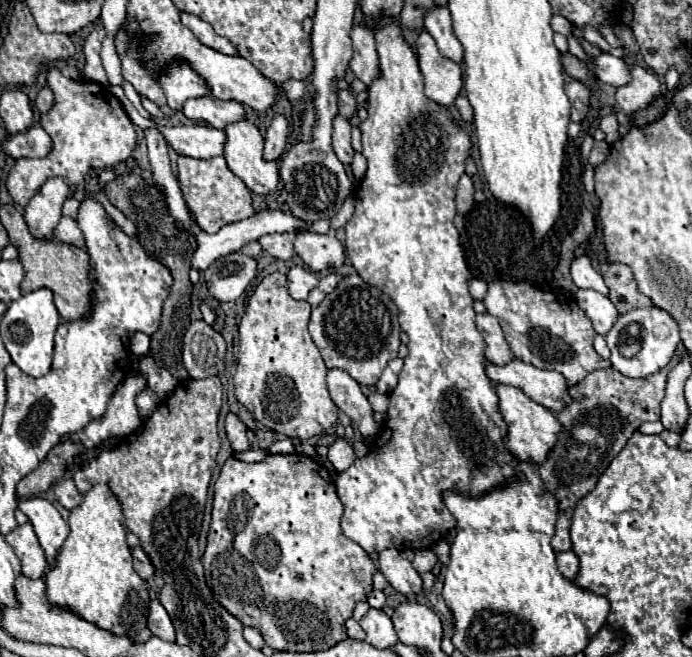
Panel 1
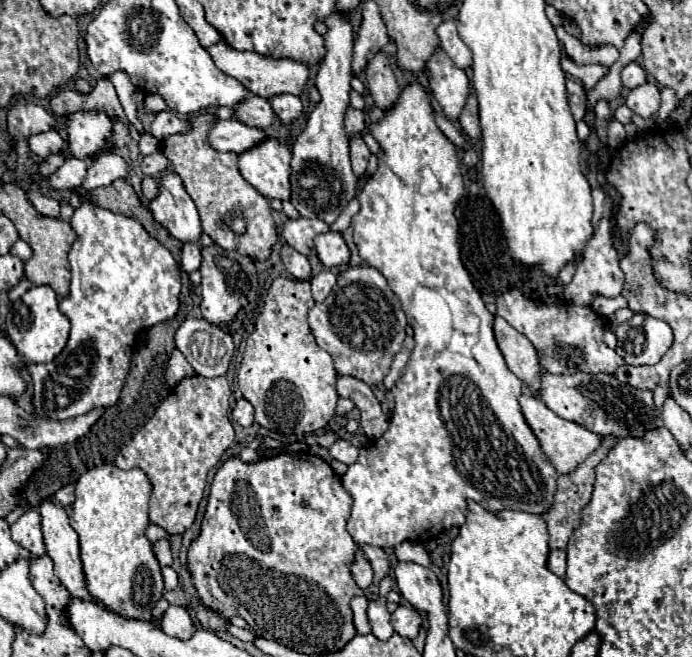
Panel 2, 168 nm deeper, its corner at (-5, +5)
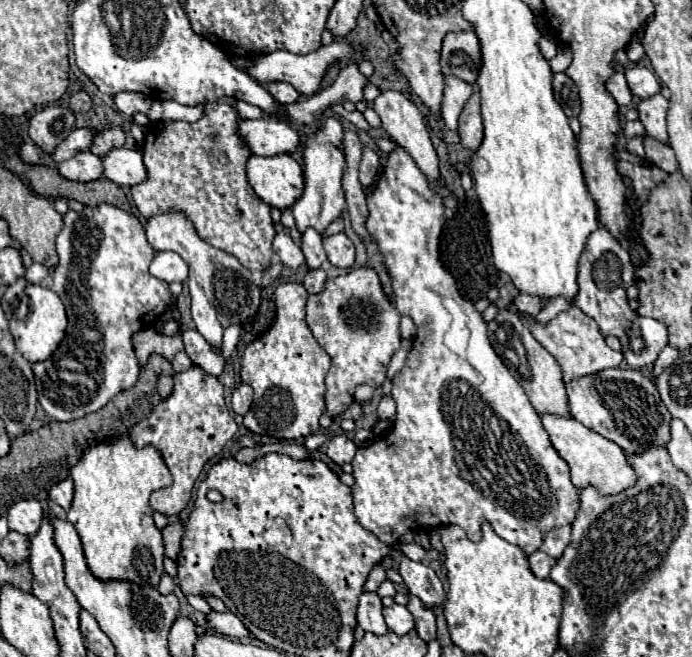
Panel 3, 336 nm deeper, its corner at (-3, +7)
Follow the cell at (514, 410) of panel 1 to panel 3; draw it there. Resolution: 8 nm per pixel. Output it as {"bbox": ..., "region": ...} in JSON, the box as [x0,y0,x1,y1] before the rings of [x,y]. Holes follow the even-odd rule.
{"bbox":[541,415,637,495],"region":[[[541,415],[543,427],[551,437],[553,447],[557,453],[567,461],[571,469],[571,481],[577,489],[583,487],[595,487],[599,495],[615,495],[623,489],[631,487],[637,481],[637,475],[633,467],[627,463],[627,457],[619,445],[605,439],[603,435],[587,429],[583,423],[575,419],[565,419],[557,415]]]}

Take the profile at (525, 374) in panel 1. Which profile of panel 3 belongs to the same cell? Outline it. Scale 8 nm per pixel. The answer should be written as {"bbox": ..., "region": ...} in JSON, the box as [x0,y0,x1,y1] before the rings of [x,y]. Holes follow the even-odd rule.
{"bbox":[567,369,673,455],"region":[[[605,369],[595,375],[579,377],[567,383],[567,395],[573,419],[581,421],[587,429],[615,441],[629,455],[639,455],[649,447],[665,447],[671,439],[669,423],[673,417],[661,401],[655,383],[639,369]]]}

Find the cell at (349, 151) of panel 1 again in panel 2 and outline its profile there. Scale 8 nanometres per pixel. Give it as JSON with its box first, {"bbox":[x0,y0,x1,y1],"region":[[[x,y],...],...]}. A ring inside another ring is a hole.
{"bbox":[349,137,369,177],"region":[[[349,137],[349,147],[351,147],[351,165],[353,173],[359,177],[367,169],[367,159],[369,159],[369,149],[361,137]]]}

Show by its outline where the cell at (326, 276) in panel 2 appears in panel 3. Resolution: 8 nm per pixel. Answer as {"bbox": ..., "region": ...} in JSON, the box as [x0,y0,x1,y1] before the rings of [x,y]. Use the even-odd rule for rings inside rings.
{"bbox":[303,269,327,293],"region":[[[313,269],[313,271],[309,271],[309,273],[305,275],[303,285],[305,285],[305,289],[307,289],[309,293],[319,293],[319,291],[323,291],[325,279],[327,279],[327,275],[325,275],[323,269]]]}

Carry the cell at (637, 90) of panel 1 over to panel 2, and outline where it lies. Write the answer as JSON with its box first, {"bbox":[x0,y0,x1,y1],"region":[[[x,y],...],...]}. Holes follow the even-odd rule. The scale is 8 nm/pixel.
{"bbox":[625,81,659,119],"region":[[[647,81],[647,83],[631,89],[629,95],[625,97],[625,105],[633,113],[641,115],[643,119],[653,117],[659,111],[659,89],[657,89],[657,85]]]}

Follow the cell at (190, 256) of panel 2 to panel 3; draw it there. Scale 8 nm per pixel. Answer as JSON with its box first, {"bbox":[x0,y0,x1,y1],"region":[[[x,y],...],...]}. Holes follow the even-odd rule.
{"bbox":[149,251,187,281],"region":[[[159,251],[151,261],[149,273],[161,281],[179,281],[187,279],[187,263],[175,251]]]}

